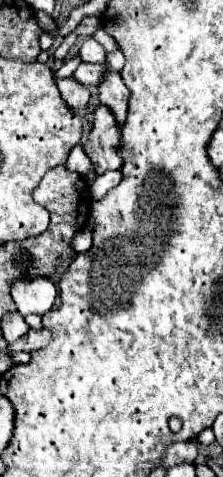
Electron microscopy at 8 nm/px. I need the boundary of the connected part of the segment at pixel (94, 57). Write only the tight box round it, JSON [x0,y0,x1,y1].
[80,38,106,64]

